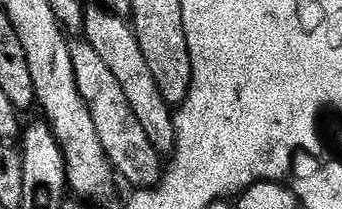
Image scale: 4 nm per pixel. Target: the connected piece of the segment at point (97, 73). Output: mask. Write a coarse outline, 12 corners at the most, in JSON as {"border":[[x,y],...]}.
{"border":[[85,39],[70,41],[76,87],[119,178],[162,180],[120,83]]}

